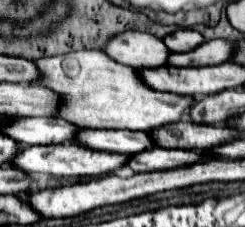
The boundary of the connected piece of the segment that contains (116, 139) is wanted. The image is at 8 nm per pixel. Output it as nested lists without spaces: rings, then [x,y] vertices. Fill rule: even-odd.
[[[83,128],[77,134],[77,142],[85,144],[89,148],[97,148],[97,150],[125,152],[129,156],[153,148],[153,138],[151,138],[149,132],[133,132],[133,130],[93,130],[93,128]]]

